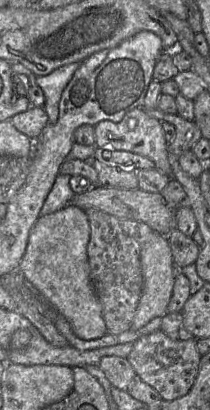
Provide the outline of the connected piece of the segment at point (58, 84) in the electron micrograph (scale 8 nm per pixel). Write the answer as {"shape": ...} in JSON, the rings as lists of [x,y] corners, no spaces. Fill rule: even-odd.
{"shape":[[[80,63],[61,66],[46,76],[36,77],[36,84],[42,89],[45,97],[43,106],[48,116],[48,123],[54,124],[58,119],[59,101],[62,92]]]}

